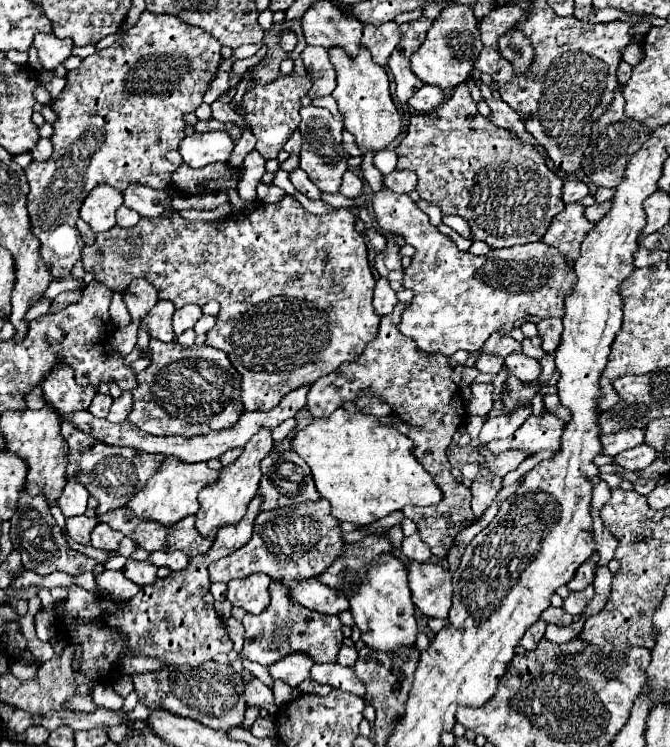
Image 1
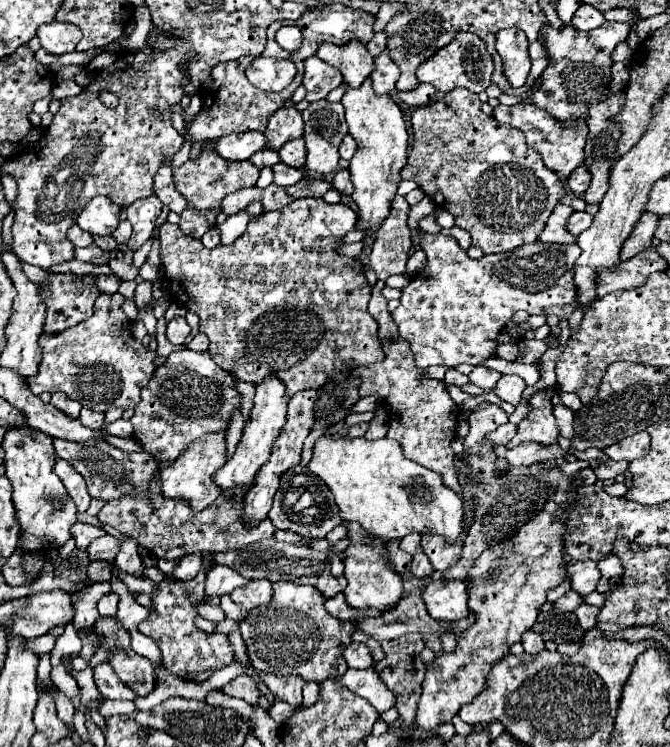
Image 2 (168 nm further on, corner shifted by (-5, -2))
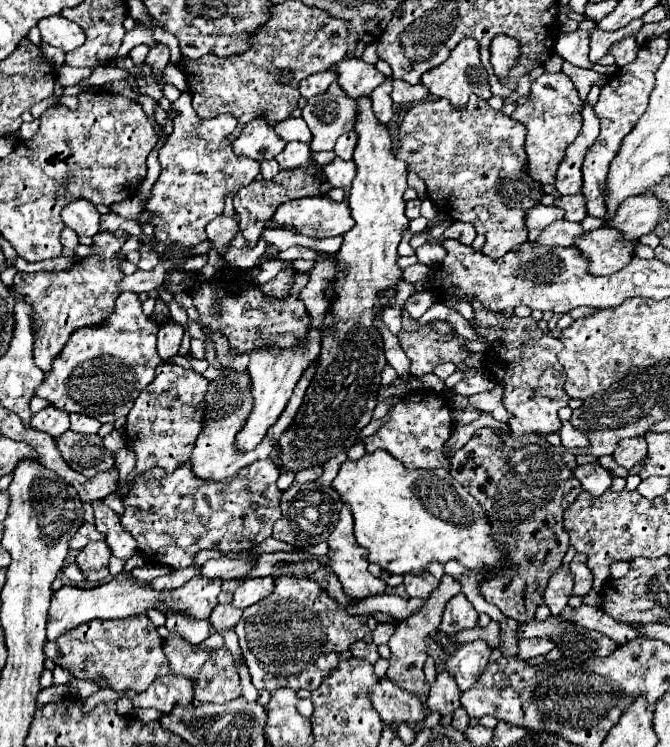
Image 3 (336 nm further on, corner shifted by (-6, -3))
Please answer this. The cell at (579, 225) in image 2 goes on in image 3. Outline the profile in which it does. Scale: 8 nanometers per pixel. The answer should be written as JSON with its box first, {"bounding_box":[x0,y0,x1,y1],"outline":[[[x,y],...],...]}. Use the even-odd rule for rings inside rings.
{"bounding_box":[537,220,587,246],"outline":[[[559,220],[553,226],[543,230],[543,236],[537,240],[537,244],[561,244],[561,246],[571,246],[577,236],[585,236],[587,232],[581,228],[581,224],[571,224],[569,220]]]}

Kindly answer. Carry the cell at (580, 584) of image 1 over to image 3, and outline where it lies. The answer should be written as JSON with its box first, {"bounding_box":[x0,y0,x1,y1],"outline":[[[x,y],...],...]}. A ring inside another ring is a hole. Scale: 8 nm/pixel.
{"bounding_box":[571,554,593,596],"outline":[[[577,554],[571,562],[571,574],[575,578],[575,588],[573,588],[573,596],[585,596],[591,586],[593,586],[593,576],[591,570],[585,564],[585,556]]]}

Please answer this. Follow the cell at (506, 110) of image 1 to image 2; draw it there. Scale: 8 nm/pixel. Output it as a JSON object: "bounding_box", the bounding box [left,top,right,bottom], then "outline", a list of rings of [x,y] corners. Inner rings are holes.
{"bounding_box":[494,103,588,177],"outline":[[[522,103],[522,105],[514,105],[514,107],[498,105],[494,109],[494,119],[502,125],[508,123],[508,125],[522,129],[526,135],[526,143],[542,155],[548,169],[552,169],[554,173],[558,173],[562,177],[570,175],[570,171],[574,171],[574,167],[578,167],[578,163],[584,161],[584,145],[586,145],[588,125],[582,119],[572,119],[574,125],[570,127],[568,123],[554,119],[546,109],[540,109],[530,103]]]}

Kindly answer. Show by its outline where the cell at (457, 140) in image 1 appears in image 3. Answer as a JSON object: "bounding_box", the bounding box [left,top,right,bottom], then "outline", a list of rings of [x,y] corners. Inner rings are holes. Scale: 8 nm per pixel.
{"bounding_box":[395,96,543,258],"outline":[[[471,96],[467,108],[451,108],[447,100],[427,100],[415,104],[401,122],[399,144],[395,156],[405,160],[409,170],[425,180],[427,196],[439,212],[447,212],[451,220],[469,222],[475,226],[477,234],[485,236],[483,254],[491,258],[501,258],[515,246],[527,240],[525,216],[543,198],[543,186],[535,184],[527,176],[527,152],[525,152],[525,126],[511,120],[509,116],[493,110],[485,100]]]}

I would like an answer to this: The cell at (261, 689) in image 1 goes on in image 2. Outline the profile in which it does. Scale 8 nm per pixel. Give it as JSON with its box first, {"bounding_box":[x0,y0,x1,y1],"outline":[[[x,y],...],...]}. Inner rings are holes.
{"bounding_box":[222,675,260,703],"outline":[[[238,675],[235,679],[226,683],[222,687],[222,693],[234,697],[236,699],[244,699],[246,703],[256,703],[260,697],[258,689],[256,689],[256,683],[252,679],[248,679],[246,675]]]}

